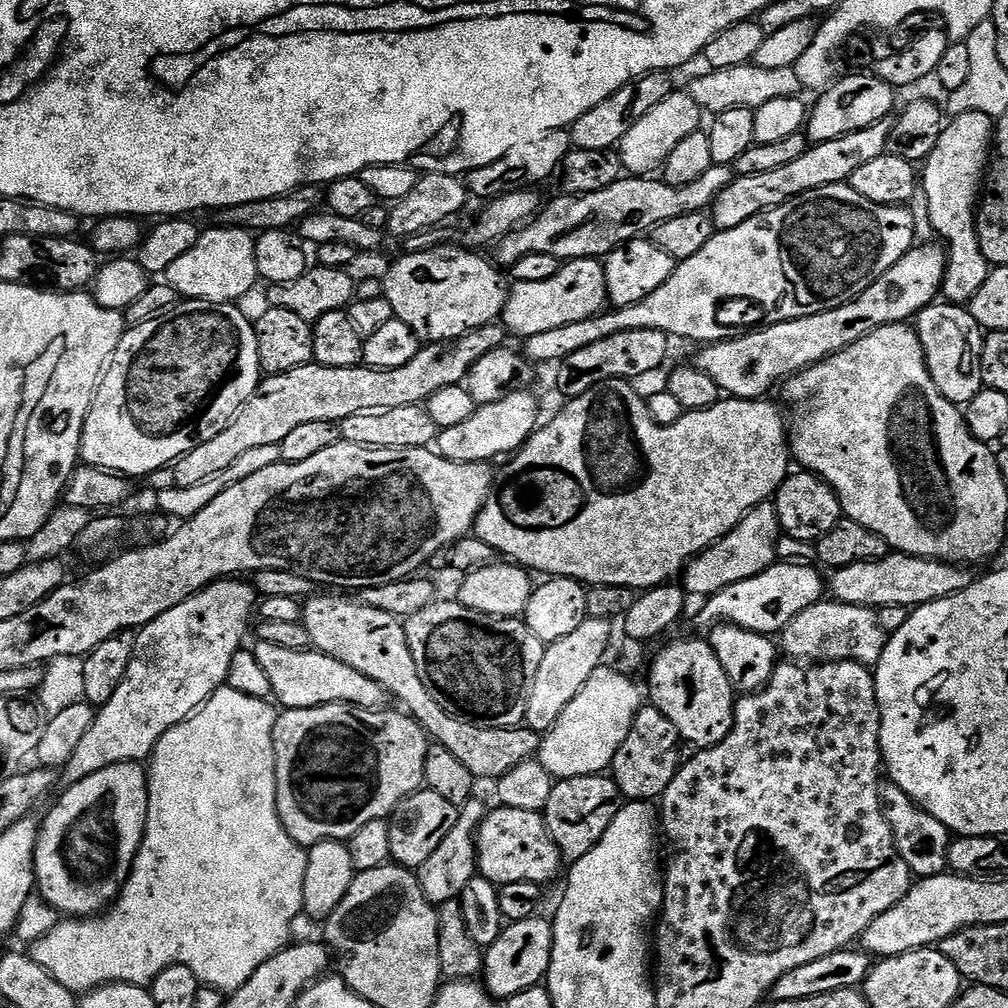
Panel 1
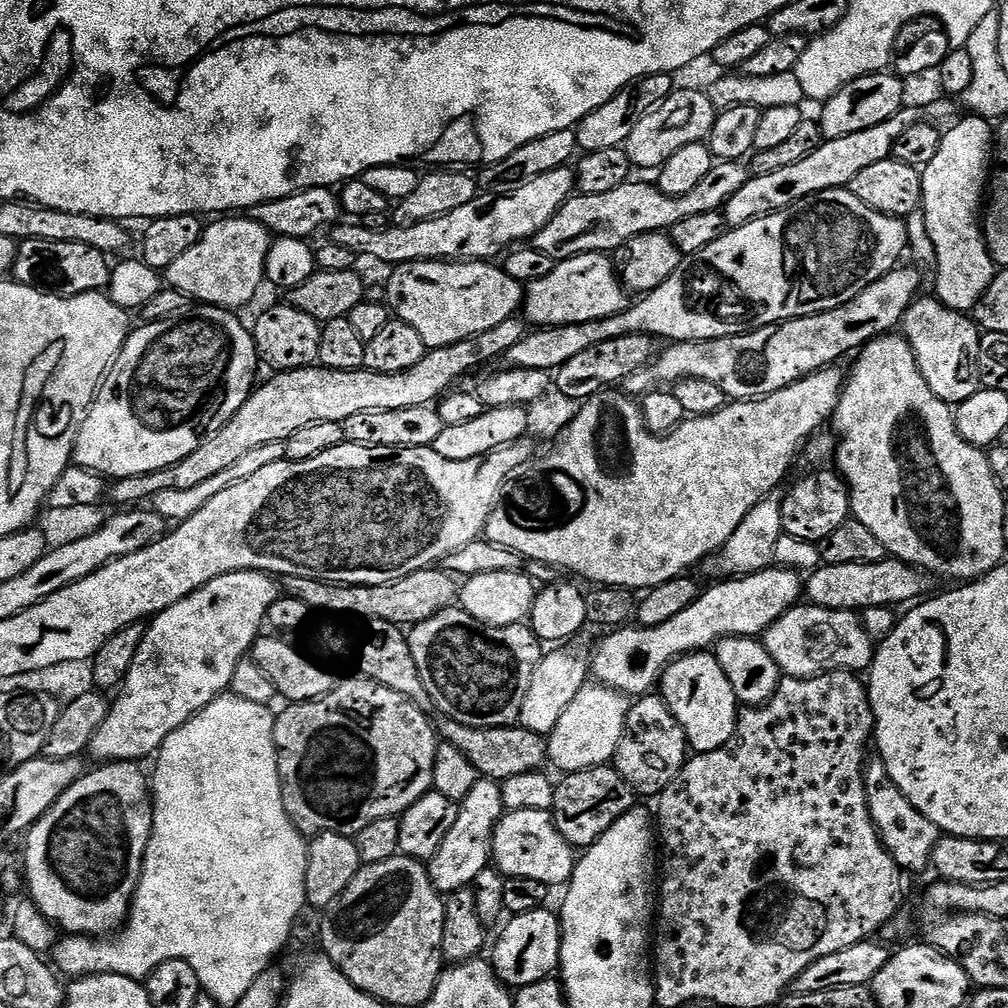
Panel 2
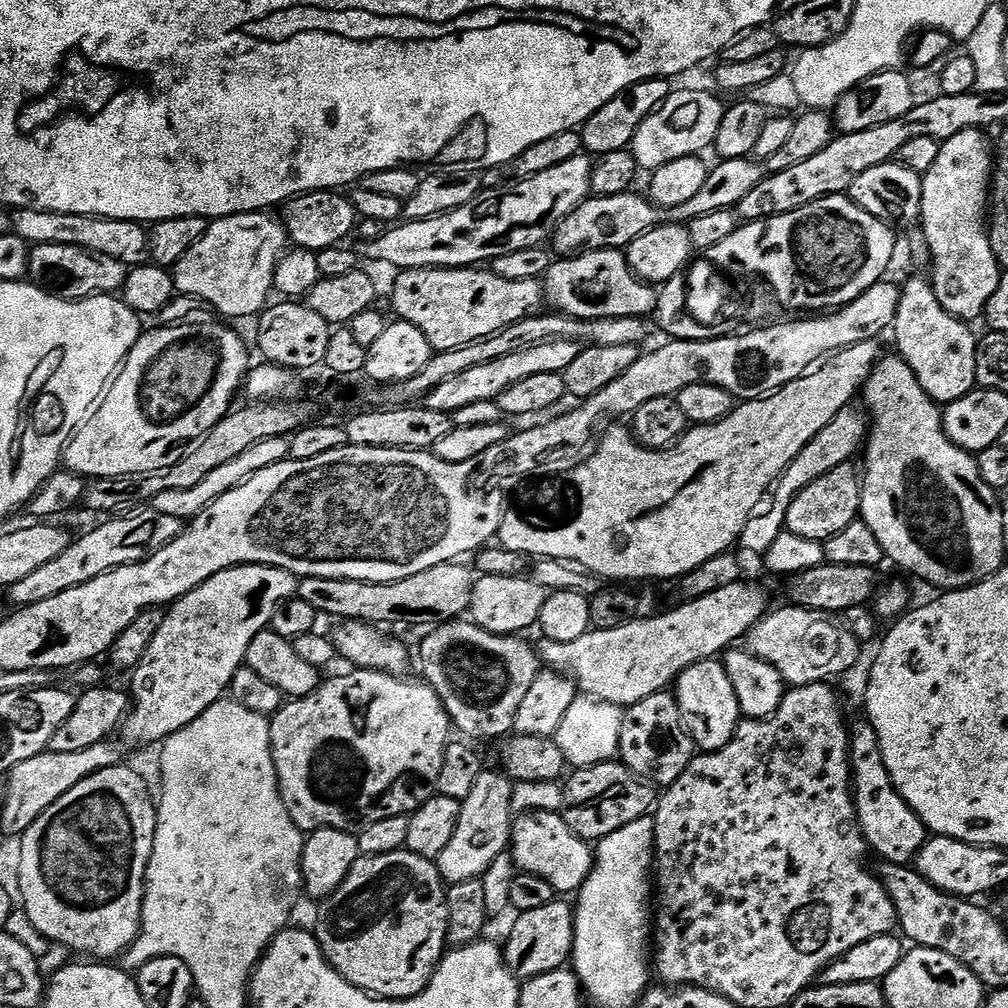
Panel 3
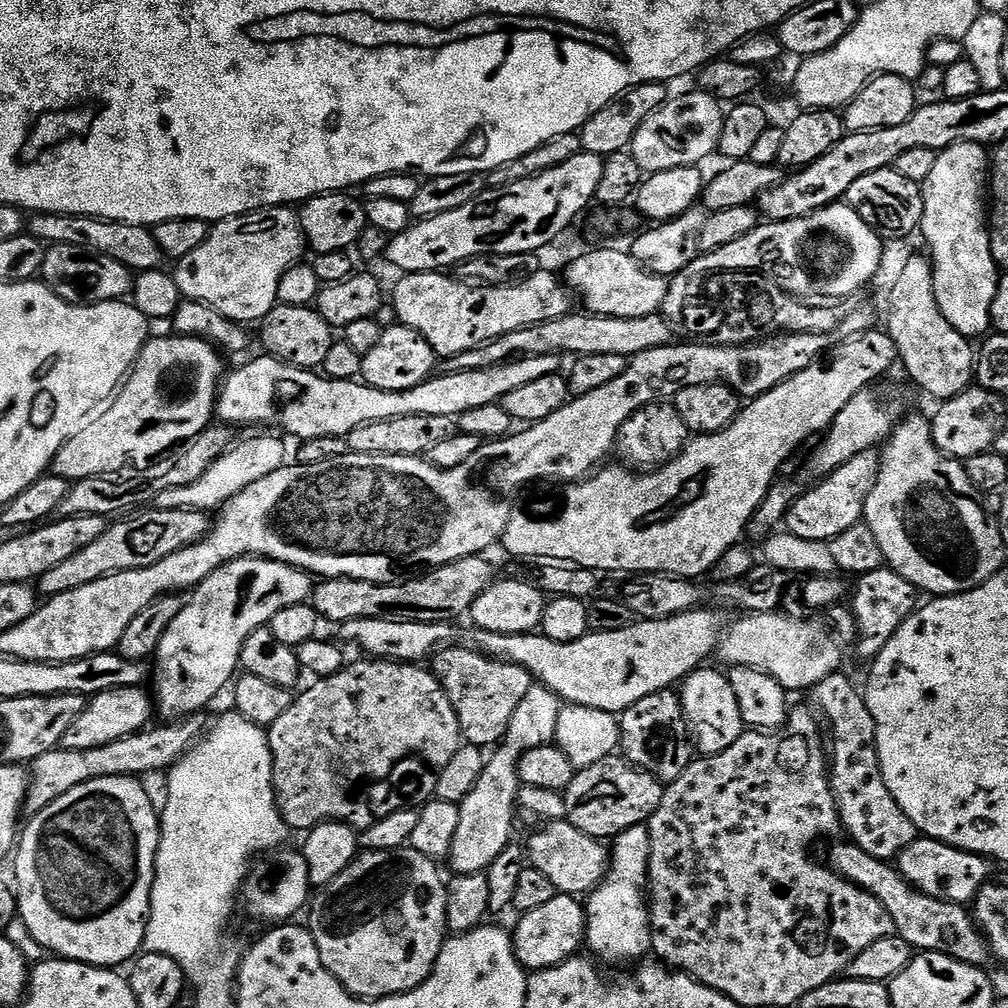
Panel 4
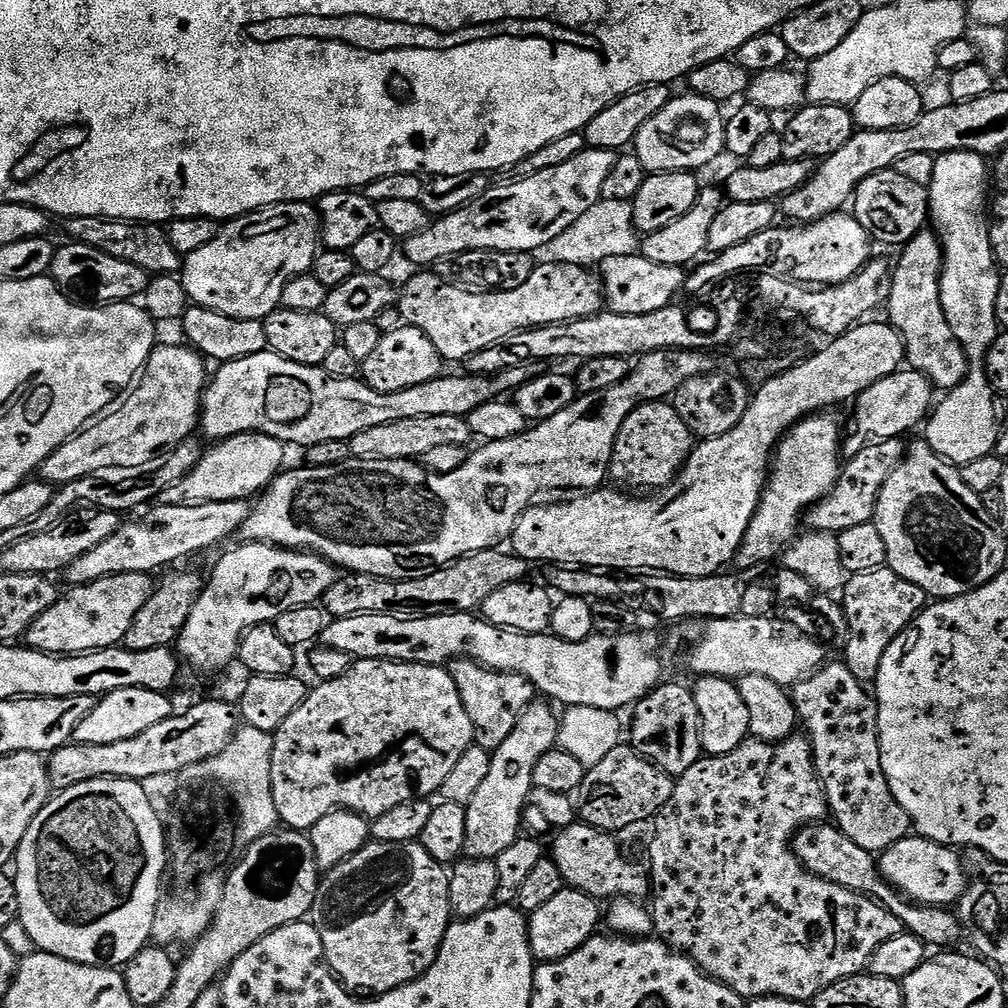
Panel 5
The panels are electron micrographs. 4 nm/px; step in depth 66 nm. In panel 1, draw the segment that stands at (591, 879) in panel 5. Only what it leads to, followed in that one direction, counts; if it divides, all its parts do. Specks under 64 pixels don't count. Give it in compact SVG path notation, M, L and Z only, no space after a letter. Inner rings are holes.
M496 806L493 812L491 809L485 815L476 832L476 866L479 875L486 877L491 884L534 882L548 886L559 874L560 864L560 851L554 838L550 838L541 813Z

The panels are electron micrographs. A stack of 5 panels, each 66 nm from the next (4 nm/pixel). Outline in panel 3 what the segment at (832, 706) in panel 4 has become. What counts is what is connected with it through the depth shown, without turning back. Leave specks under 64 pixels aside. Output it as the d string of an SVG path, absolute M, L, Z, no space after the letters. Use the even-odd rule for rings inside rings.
M863 722L851 729L850 759L852 762L852 795L856 801L856 820L869 849L877 852L881 861L889 864L911 865L922 846L930 839L930 833L922 818L892 785L890 774L884 765L878 734L870 722Z

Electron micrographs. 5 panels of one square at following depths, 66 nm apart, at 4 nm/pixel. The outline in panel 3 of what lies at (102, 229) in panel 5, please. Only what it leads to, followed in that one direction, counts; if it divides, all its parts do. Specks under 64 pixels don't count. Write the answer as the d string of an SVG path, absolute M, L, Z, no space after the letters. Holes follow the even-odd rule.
M22 208L11 213L10 228L15 236L25 240L29 246L78 246L91 252L106 254L106 258L114 258L126 266L143 266L150 260L149 229L134 220L111 220L105 216L75 216L61 212L43 212L37 208Z

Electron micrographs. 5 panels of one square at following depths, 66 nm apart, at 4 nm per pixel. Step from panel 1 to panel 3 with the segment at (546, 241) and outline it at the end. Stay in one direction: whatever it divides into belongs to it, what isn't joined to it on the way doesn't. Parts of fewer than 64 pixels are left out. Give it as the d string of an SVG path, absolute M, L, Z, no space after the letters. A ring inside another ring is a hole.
M752 158L743 160L720 160L719 163L709 171L706 178L706 186L690 198L690 202L682 202L682 206L673 208L660 208L652 203L647 195L638 194L639 191L623 192L613 196L592 196L582 201L570 213L550 237L550 248L557 257L567 258L569 256L581 256L584 252L597 252L603 248L614 248L617 250L627 249L634 238L646 234L650 230L659 228L661 224L687 225L688 221L698 218L702 214L714 214L714 210L735 209L737 204L762 182L766 175L763 163Z

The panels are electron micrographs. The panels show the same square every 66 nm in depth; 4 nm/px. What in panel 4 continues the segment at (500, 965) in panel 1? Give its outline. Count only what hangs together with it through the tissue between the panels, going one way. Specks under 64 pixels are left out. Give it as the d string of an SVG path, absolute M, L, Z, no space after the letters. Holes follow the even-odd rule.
M558 894L538 906L538 910L530 910L519 917L514 927L514 943L520 964L529 973L540 972L550 966L558 966L581 951L586 940L588 917L583 903L575 896Z

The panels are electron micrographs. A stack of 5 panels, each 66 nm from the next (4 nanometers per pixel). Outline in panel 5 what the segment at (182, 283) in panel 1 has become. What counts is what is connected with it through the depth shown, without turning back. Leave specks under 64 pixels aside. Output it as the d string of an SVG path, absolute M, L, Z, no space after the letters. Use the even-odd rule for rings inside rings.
M311 203L275 204L238 216L221 227L214 242L206 242L202 250L183 257L182 279L189 301L195 307L209 308L223 316L239 320L264 320L274 309L280 307L282 290L286 282L295 276L307 276L312 271L312 263L322 248L322 216Z

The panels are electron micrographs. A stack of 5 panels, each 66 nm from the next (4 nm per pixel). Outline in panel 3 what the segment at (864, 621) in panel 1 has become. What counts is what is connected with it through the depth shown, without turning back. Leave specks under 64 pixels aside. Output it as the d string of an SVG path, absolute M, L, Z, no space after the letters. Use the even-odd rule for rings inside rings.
M787 606L769 611L759 620L746 637L747 647L758 658L762 658L778 674L782 674L785 685L799 686L802 684L819 684L831 681L831 676L840 676L843 672L848 672L860 660L862 645L854 638L854 634L839 619L833 618L827 612L811 612L809 608L799 606Z

